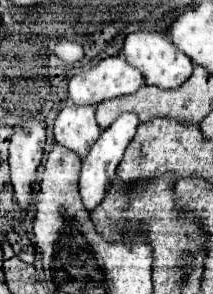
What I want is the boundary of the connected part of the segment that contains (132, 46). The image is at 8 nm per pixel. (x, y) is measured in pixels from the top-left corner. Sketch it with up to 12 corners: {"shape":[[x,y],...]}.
{"shape":[[138,30],[122,52],[146,84],[182,86],[194,66],[164,32]]}

